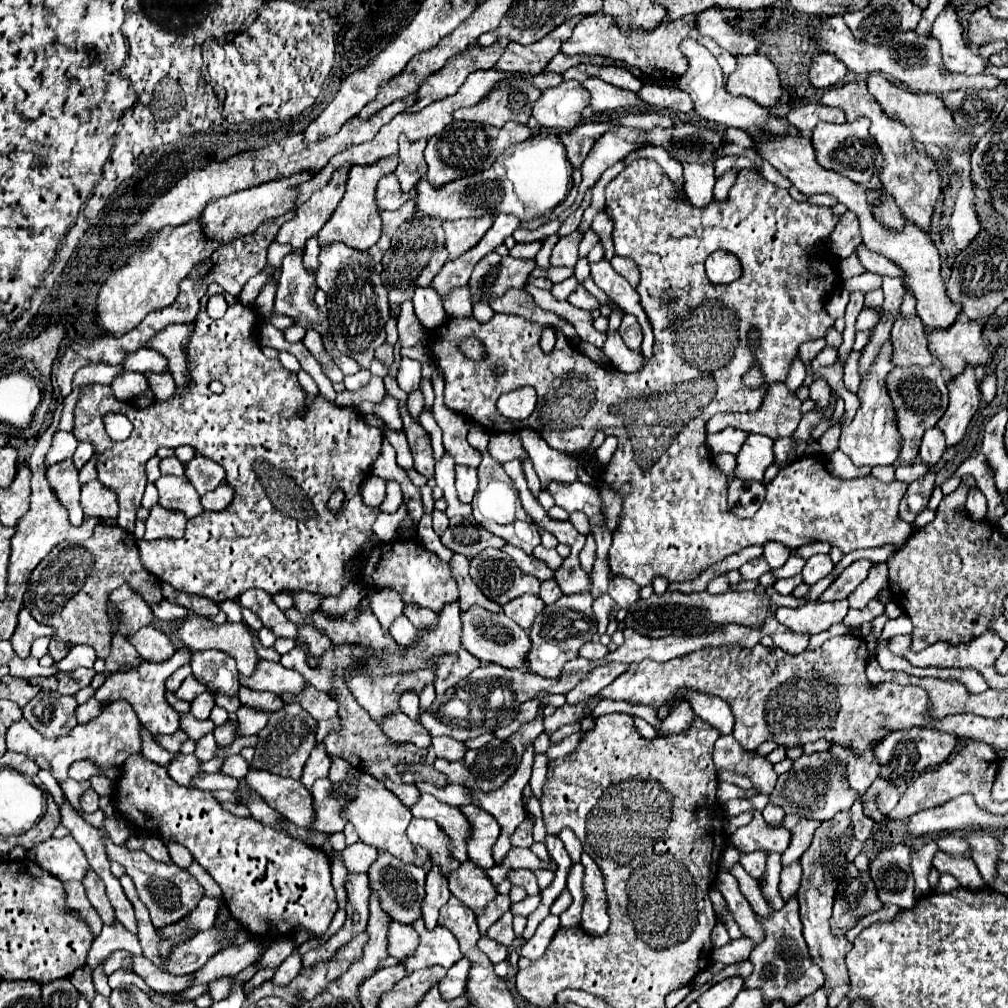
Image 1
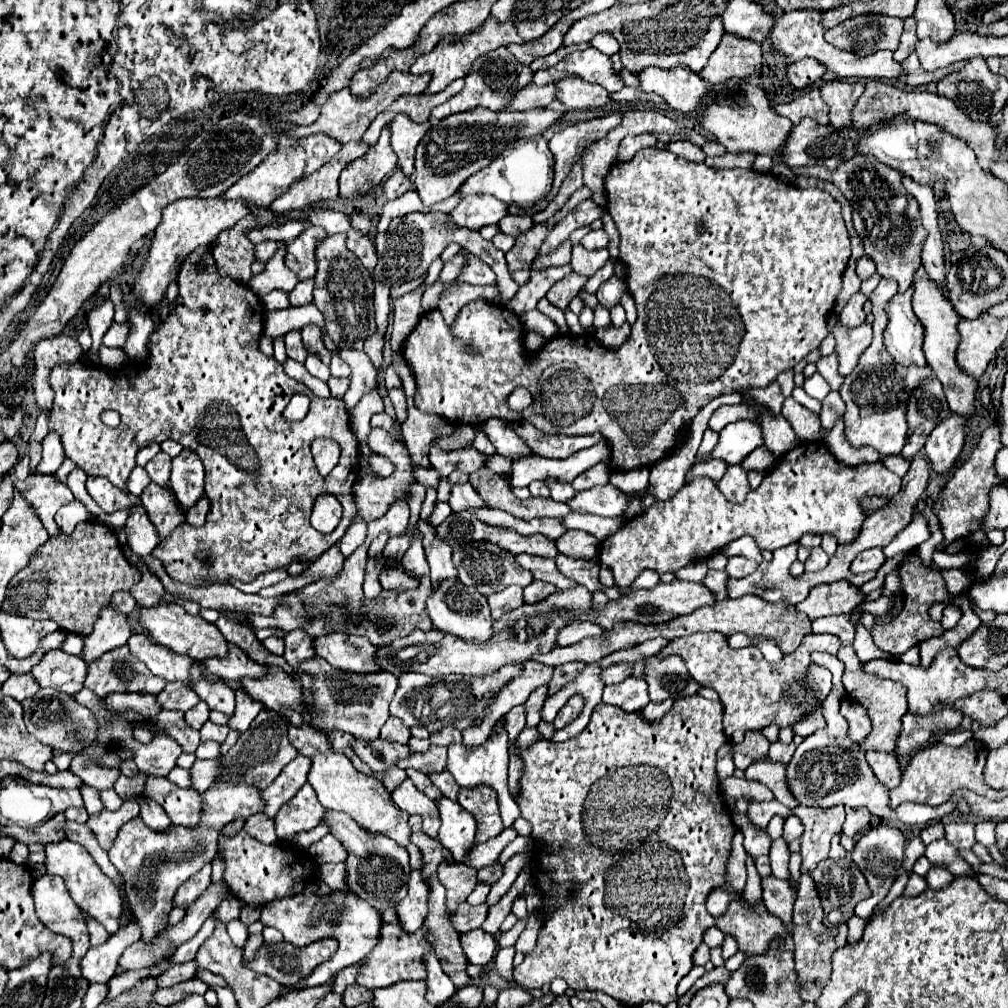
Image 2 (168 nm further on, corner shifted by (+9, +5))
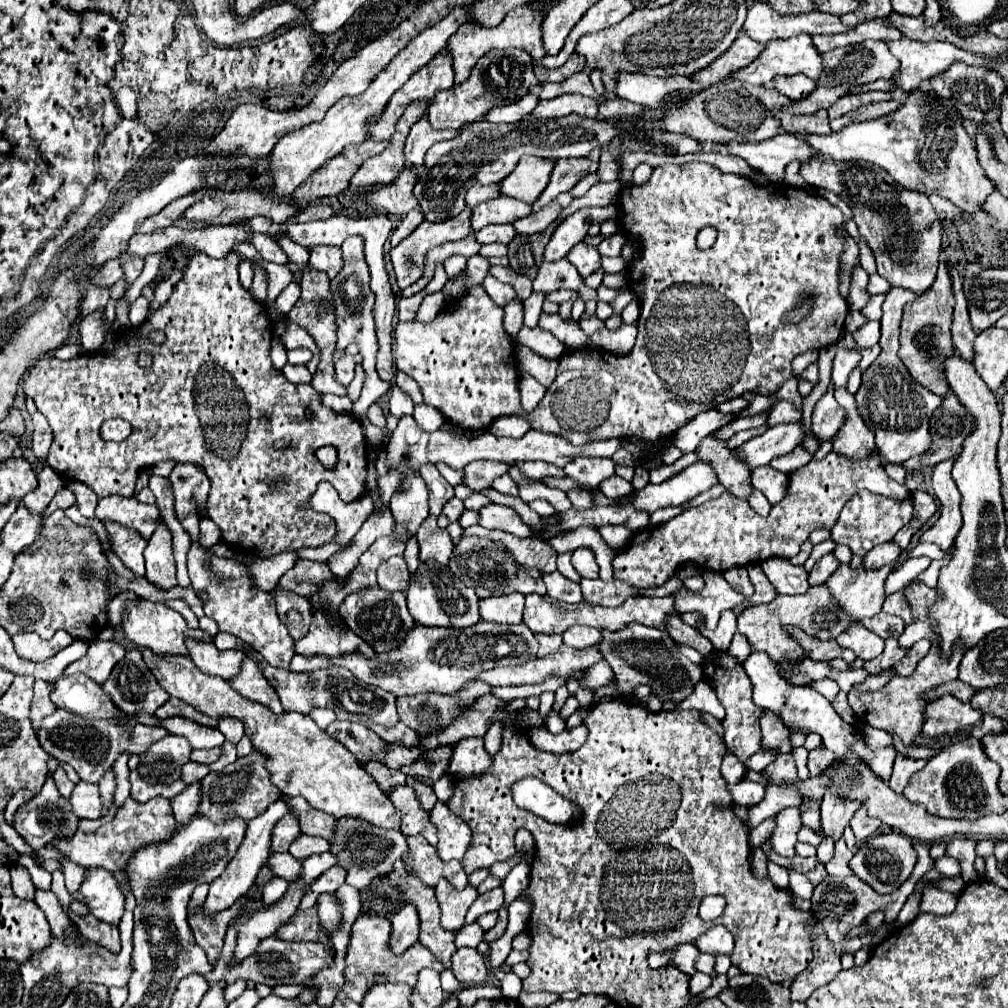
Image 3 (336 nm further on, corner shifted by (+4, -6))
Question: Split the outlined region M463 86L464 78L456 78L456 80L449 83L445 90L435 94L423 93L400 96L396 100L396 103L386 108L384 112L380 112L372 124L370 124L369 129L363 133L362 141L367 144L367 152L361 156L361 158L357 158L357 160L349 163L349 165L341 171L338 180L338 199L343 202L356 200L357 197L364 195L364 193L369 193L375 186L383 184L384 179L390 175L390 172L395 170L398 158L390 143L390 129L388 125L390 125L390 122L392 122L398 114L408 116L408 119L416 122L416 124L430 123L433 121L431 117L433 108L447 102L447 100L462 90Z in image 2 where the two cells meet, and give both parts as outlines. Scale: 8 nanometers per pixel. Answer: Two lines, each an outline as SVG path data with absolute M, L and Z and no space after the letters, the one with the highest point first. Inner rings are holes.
M456 78L456 80L449 83L445 90L435 94L423 93L400 96L396 100L396 103L376 116L375 120L370 124L369 129L363 133L362 141L367 144L368 148L375 147L375 144L377 144L380 138L382 128L388 127L390 122L392 122L398 114L408 116L408 119L416 122L416 124L432 122L431 112L433 108L447 102L447 100L462 90L463 86L464 78Z
M384 127L375 147L368 148L365 155L341 171L338 199L343 202L356 200L375 186L383 184L384 179L397 167L397 159L390 143L390 129Z

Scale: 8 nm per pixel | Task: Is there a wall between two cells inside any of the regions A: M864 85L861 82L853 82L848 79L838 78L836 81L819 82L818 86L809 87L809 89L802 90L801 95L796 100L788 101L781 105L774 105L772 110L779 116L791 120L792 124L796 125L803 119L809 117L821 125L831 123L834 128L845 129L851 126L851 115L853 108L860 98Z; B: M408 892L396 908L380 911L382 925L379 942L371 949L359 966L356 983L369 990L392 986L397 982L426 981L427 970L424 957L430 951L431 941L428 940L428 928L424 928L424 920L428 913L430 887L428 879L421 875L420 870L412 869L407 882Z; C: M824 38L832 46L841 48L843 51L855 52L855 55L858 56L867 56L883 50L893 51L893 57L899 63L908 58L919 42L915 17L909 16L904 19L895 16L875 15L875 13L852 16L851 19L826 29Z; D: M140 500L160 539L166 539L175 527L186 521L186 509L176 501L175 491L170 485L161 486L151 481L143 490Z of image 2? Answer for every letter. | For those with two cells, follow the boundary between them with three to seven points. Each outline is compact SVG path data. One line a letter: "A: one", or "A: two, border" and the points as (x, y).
A: two, border (818, 86), (817, 89), (829, 108), (830, 122)
B: two, border (396, 908), (399, 924), (405, 930), (412, 932), (423, 927)
C: two, border (905, 19), (899, 36), (899, 42), (894, 51)
D: one

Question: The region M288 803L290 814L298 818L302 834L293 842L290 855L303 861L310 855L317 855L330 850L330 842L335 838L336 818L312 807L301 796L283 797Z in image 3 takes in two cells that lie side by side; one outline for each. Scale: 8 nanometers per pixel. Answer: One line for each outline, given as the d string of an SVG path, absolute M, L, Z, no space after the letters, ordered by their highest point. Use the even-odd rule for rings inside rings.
M301 796L283 797L288 803L290 814L298 818L302 833L332 842L335 838L336 818L312 807Z
M301 834L292 844L292 849L289 850L290 855L294 859L303 861L310 855L317 855L330 850L330 842L315 836Z

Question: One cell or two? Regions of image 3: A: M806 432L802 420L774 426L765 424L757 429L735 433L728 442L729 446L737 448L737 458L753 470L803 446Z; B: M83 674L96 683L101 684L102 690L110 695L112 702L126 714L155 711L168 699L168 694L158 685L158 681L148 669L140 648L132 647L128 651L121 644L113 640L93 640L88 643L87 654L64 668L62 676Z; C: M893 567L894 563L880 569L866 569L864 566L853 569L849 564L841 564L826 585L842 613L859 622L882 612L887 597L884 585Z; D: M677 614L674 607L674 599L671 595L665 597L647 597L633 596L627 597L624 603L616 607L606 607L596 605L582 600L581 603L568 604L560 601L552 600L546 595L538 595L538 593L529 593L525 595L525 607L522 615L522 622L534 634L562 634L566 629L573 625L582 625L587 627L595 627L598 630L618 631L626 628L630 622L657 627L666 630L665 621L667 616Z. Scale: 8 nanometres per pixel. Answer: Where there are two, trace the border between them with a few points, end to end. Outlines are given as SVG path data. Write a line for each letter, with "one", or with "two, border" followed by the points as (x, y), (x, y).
A: two, border (769, 426), (761, 434), (749, 438), (737, 448)
B: two, border (127, 652), (111, 669), (106, 680), (101, 684)
C: one
D: one

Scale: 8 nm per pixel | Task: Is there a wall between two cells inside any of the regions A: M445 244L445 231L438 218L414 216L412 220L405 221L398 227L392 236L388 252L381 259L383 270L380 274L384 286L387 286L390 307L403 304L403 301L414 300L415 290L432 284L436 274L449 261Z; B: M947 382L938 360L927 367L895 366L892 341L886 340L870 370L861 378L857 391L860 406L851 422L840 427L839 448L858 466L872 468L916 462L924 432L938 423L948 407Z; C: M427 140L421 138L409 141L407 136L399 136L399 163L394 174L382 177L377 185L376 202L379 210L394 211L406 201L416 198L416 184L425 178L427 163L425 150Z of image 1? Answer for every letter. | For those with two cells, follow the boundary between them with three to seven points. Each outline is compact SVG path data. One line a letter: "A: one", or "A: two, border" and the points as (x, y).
A: one
B: two, border (895, 366), (887, 375), (886, 385), (901, 437), (899, 462)
C: two, border (395, 174), (397, 181), (405, 191), (414, 188)

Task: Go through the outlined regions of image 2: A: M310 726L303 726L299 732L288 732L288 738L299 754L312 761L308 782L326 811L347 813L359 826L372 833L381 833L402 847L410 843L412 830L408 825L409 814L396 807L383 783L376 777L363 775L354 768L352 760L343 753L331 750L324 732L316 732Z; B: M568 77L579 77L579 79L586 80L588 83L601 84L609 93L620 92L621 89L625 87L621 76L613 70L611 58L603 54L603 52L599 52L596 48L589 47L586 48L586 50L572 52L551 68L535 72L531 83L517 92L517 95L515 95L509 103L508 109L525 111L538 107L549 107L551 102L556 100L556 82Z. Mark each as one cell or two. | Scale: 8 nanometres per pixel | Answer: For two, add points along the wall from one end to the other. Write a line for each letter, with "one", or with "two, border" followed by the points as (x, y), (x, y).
A: one
B: two, border (532, 80), (538, 85), (555, 83)

